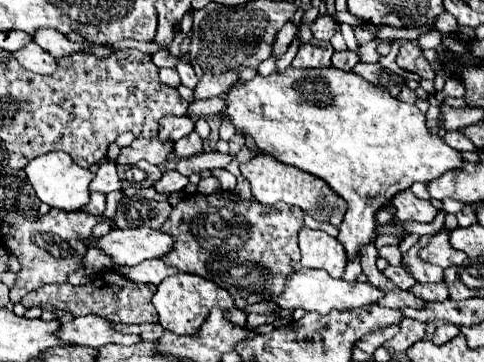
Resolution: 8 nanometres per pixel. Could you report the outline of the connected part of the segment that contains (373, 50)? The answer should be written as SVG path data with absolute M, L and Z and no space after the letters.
M373 39L369 43L359 45L359 57L361 57L361 61L365 61L365 63L377 63L377 59L379 59L377 45L379 43L383 43L383 41L381 39Z

